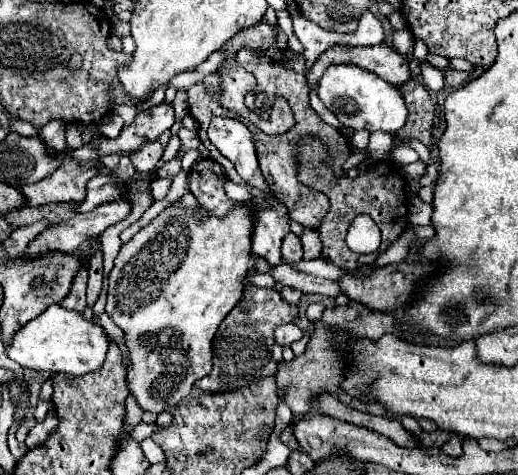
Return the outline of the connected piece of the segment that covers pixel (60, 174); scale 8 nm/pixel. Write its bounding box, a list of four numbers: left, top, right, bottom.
[22,160,98,206]

